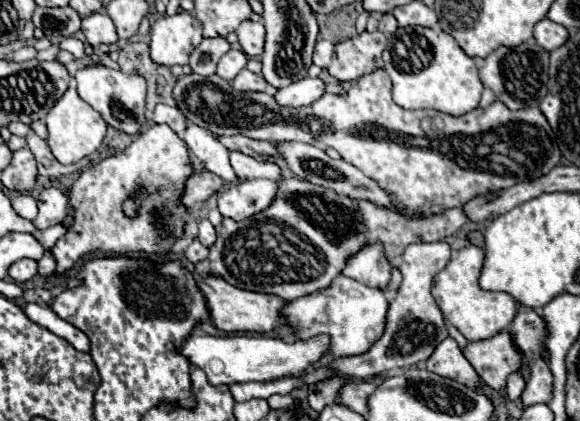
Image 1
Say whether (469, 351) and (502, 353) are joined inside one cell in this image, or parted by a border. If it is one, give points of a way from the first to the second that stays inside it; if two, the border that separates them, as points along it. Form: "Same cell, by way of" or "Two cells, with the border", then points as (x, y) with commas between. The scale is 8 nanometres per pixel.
Same cell, by way of (494, 351)

